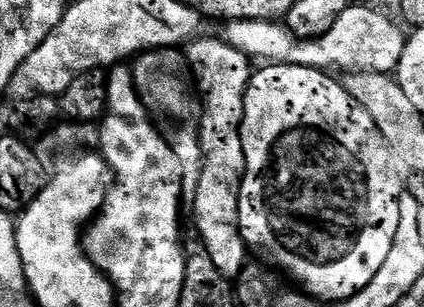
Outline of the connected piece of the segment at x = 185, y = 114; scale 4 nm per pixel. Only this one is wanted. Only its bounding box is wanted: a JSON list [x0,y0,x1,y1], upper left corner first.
[131,47,204,141]

